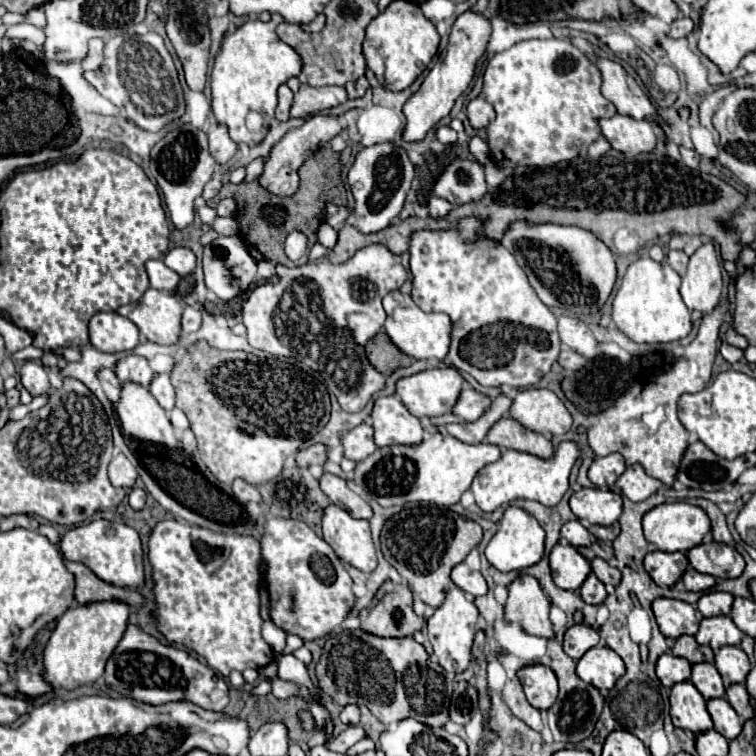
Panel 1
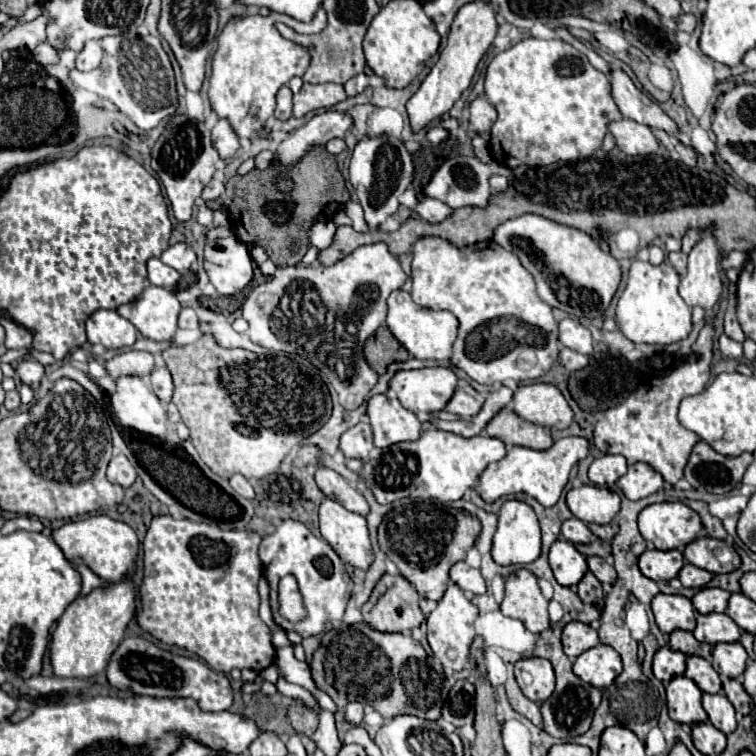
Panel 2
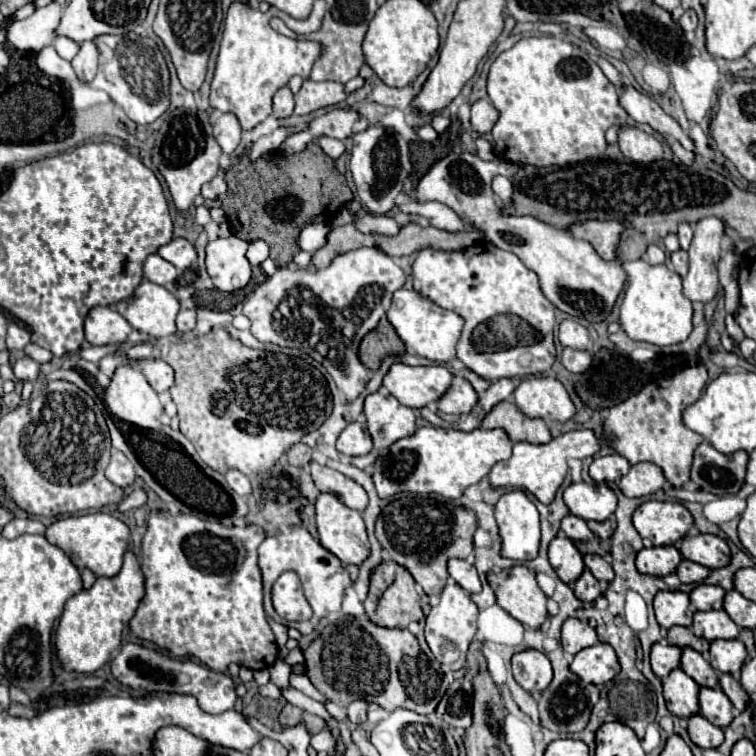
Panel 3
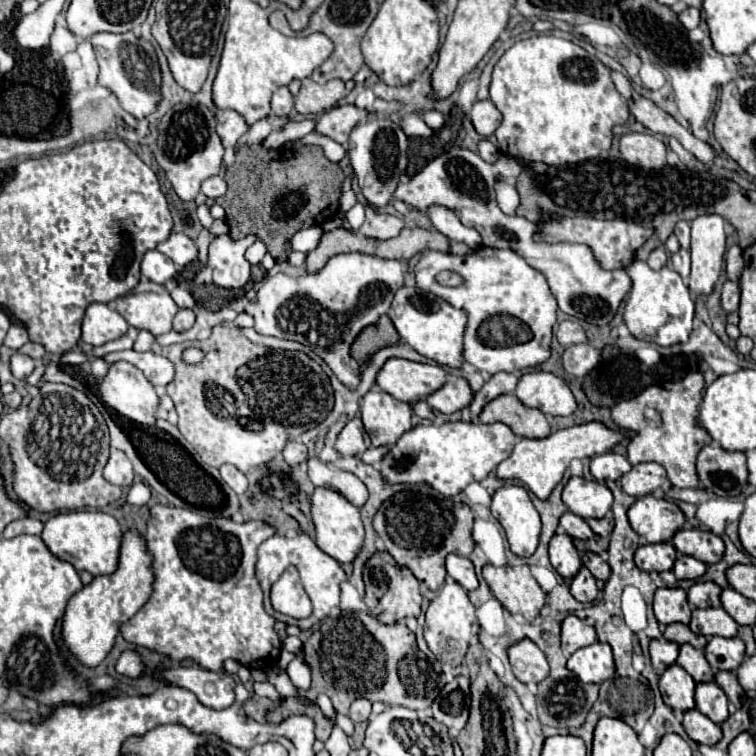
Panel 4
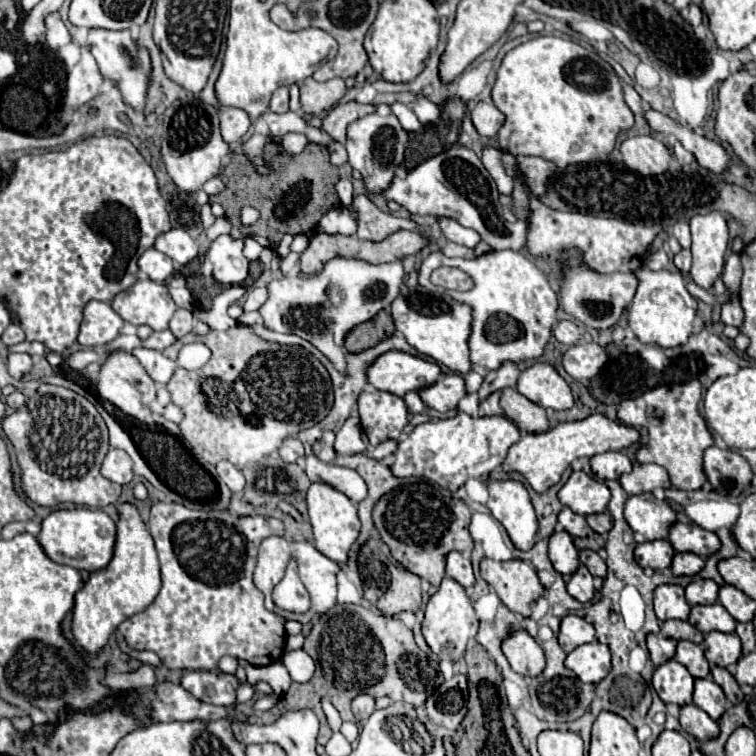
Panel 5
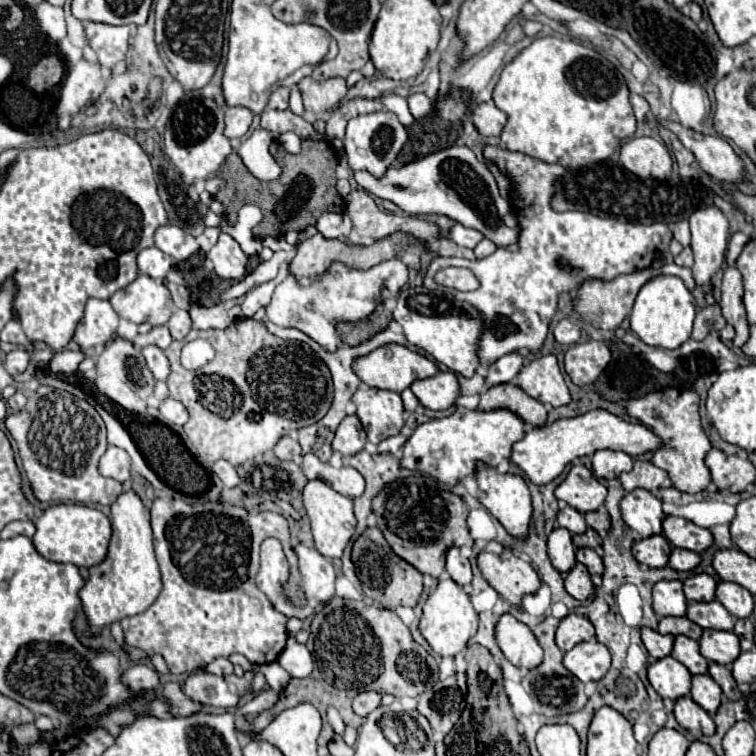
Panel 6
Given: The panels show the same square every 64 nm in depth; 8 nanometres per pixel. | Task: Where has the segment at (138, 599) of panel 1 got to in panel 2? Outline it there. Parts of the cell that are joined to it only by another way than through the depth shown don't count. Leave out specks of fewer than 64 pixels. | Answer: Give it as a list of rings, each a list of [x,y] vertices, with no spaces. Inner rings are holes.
[[[80,564],[80,566],[74,566],[74,568],[78,570],[78,574],[80,574],[80,578],[82,578],[80,596],[86,596],[86,594],[90,594],[90,592],[96,590],[96,588],[108,588],[108,584],[106,584],[102,578],[98,578],[88,566]]]

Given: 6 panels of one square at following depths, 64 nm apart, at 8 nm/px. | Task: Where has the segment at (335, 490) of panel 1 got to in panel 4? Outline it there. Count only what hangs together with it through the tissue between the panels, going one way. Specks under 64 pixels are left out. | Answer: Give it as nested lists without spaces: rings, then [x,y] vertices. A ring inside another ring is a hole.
[[[318,458],[308,460],[308,476],[314,486],[340,492],[356,508],[362,508],[368,500],[366,486],[358,478],[354,478],[354,474],[338,470],[330,464],[324,464]]]

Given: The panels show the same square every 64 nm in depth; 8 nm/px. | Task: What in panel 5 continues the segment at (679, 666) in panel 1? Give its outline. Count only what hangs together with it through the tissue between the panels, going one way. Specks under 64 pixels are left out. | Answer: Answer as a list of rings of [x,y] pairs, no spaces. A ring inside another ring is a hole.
[[[654,634],[648,636],[648,650],[650,650],[650,658],[656,668],[674,658],[676,644],[678,642],[674,642],[672,638],[662,638],[662,636],[654,636]]]

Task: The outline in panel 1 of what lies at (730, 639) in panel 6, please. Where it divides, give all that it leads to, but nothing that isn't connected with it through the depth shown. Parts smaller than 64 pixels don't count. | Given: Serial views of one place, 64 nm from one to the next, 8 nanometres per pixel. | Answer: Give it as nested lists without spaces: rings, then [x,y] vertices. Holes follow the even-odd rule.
[[[724,646],[722,650],[718,650],[714,664],[716,664],[718,672],[722,674],[724,682],[728,682],[726,686],[744,682],[750,672],[748,656],[744,654],[744,650],[740,646]]]

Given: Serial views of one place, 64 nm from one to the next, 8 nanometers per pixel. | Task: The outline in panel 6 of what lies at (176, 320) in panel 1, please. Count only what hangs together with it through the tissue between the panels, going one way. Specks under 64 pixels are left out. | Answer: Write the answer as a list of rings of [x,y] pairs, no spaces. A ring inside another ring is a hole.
[[[138,274],[130,286],[112,294],[110,304],[120,318],[134,324],[148,322],[152,326],[162,326],[174,312],[174,302],[166,284],[146,274]]]

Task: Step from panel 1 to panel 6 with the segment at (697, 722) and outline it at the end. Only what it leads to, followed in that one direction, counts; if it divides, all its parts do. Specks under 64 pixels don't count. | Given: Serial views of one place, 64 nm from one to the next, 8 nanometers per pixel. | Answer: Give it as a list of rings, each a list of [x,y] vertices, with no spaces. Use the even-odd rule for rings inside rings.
[[[672,656],[656,660],[648,666],[648,680],[652,688],[662,698],[668,698],[672,702],[690,694],[690,678],[692,674],[688,672],[688,668]]]

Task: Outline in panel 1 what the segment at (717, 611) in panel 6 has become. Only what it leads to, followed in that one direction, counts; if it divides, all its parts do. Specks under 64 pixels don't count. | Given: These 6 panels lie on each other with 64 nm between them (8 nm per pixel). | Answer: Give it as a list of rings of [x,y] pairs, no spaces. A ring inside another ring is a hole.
[[[718,616],[718,618],[704,618],[700,622],[696,640],[698,644],[710,646],[714,652],[718,652],[722,646],[738,646],[742,636],[744,634],[736,628],[732,618]]]

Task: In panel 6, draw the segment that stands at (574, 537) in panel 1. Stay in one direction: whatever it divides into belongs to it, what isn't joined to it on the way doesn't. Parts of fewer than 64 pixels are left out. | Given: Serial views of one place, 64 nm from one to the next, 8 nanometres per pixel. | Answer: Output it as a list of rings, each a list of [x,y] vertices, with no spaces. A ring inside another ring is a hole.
[[[564,506],[560,512],[558,512],[558,524],[562,528],[566,528],[570,534],[584,534],[586,532],[586,522],[584,522],[584,516],[570,508],[570,506]]]

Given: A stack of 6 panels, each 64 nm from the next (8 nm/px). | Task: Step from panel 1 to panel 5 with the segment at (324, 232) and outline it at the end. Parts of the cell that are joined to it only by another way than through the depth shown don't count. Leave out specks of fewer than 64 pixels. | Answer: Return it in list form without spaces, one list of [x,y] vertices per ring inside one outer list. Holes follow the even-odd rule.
[[[310,232],[310,234],[296,234],[294,240],[292,240],[292,244],[290,244],[290,250],[292,250],[292,252],[304,252],[304,250],[308,248],[308,244],[310,244],[310,240],[312,240],[314,234],[316,234],[316,232]]]

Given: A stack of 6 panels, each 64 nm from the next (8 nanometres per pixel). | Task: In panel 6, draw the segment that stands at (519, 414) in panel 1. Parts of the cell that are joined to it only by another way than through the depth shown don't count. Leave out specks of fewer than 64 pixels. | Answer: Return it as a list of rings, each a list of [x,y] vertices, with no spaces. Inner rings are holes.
[[[552,354],[540,356],[526,364],[516,376],[514,384],[520,386],[528,396],[554,408],[566,406],[572,400],[564,376],[558,368],[558,362]]]

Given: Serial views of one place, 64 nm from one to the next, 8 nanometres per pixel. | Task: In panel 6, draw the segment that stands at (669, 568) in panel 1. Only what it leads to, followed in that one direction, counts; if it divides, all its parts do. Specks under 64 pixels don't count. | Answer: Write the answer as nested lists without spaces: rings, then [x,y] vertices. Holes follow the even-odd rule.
[[[662,534],[650,536],[640,542],[634,542],[632,552],[640,564],[646,564],[650,568],[664,568],[670,556],[670,542]]]

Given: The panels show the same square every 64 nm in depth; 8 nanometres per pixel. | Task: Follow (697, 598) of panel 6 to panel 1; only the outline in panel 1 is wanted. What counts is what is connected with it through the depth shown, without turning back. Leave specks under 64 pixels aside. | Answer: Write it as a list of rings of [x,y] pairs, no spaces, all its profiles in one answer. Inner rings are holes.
[[[706,592],[702,594],[702,598],[698,600],[696,608],[704,618],[712,618],[712,616],[730,616],[732,610],[732,602],[734,596],[728,592]]]

